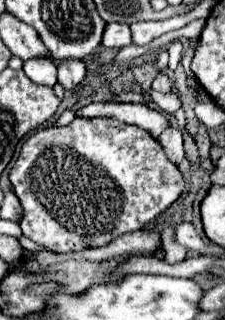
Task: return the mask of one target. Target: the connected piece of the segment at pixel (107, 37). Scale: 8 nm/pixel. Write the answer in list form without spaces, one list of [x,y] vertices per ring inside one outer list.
[[[107,23],[107,31],[103,33],[103,47],[125,47],[131,43],[133,43],[133,37],[129,31],[129,25]]]

